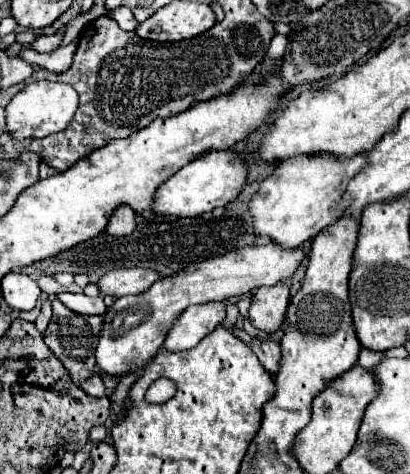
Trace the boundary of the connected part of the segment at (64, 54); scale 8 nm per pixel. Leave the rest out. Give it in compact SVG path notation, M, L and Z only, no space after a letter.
M69 43L69 45L55 49L53 53L37 53L33 49L23 49L19 53L19 57L23 57L31 65L39 65L39 67L45 67L49 71L61 73L61 71L69 69L75 51L77 51L77 43Z

